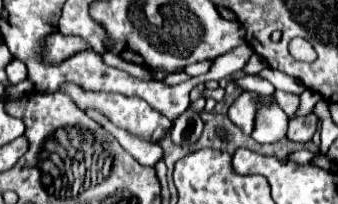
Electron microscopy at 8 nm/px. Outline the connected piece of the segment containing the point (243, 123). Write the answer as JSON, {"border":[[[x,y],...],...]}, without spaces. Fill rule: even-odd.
{"border":[[[244,90],[234,104],[228,108],[228,118],[246,134],[252,134],[252,128],[256,124],[256,102],[254,100],[274,100],[274,96],[262,96],[258,92]]]}

